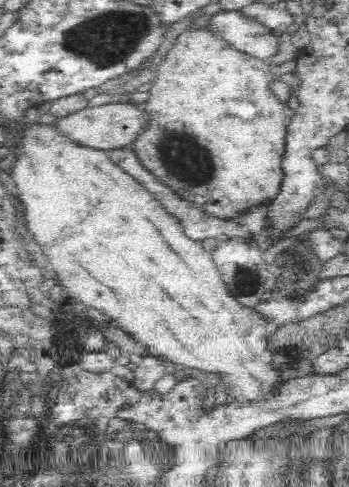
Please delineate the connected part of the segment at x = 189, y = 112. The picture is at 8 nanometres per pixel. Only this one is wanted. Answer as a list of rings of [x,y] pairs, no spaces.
[[[187,28],[181,35],[178,35],[178,39],[176,39],[174,47],[168,51],[166,59],[154,71],[156,77],[152,81],[152,89],[149,90],[150,97],[141,107],[142,112],[147,115],[146,125],[140,129],[140,134],[136,135],[136,139],[129,146],[138,156],[140,164],[182,199],[195,205],[200,211],[220,219],[230,219],[238,213],[248,211],[254,205],[262,205],[262,201],[270,201],[278,196],[283,179],[281,161],[285,151],[287,124],[283,113],[284,105],[270,90],[270,83],[274,82],[277,77],[272,74],[266,61],[232,48],[228,41],[224,40],[224,36],[219,31],[215,31],[215,28],[193,30]]]

